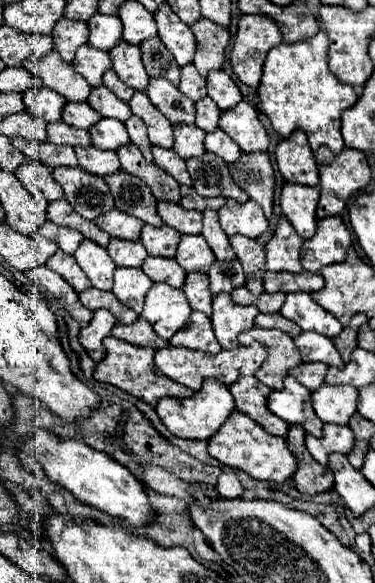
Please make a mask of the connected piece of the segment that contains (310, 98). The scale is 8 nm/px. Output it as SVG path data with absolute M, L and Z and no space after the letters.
M319 32L313 38L307 38L307 40L297 42L297 44L285 44L283 42L277 48L273 48L267 54L267 60L265 60L265 66L263 66L263 78L261 78L261 84L259 84L259 98L261 98L263 112L269 116L271 126L275 128L275 132L281 138L291 136L291 132L301 128L307 134L309 146L313 150L317 150L319 146L327 146L333 154L339 154L345 148L343 138L341 138L341 114L343 114L343 110L355 106L359 96L353 90L353 86L343 84L341 80L337 80L329 72L329 68L327 68L327 48L329 48L329 38L327 38L325 32Z

